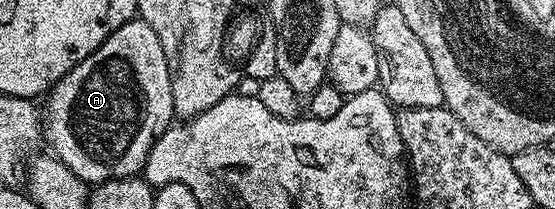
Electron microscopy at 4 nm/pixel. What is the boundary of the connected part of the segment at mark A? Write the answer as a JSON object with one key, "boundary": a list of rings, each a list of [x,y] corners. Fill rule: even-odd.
{"boundary":[[[139,17],[132,19],[126,25],[122,25],[117,31],[110,33],[110,37],[106,37],[106,41],[98,49],[94,49],[94,53],[87,55],[81,63],[70,69],[70,73],[66,73],[57,83],[53,83],[47,92],[48,111],[46,107],[42,115],[42,135],[46,143],[52,146],[49,147],[51,154],[63,161],[79,179],[84,180],[89,185],[99,185],[111,179],[130,179],[139,176],[144,170],[144,162],[156,138],[167,127],[173,126],[174,116],[176,115],[174,93],[172,92],[173,74],[174,71],[170,66],[170,61],[166,57],[161,43],[158,42],[154,29],[150,29],[150,25],[146,25],[143,19]]]}

